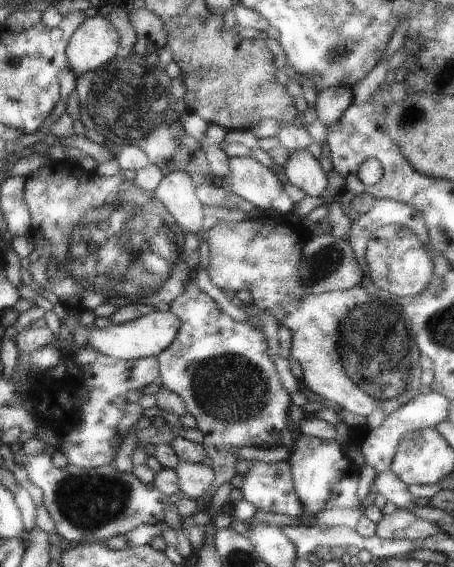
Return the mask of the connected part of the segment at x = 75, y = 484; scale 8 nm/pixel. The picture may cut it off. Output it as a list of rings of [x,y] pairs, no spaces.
[[[51,449],[31,456],[27,454],[21,466],[33,486],[43,491],[43,505],[55,523],[55,533],[67,542],[109,541],[140,524],[157,525],[163,520],[167,496],[153,483],[143,484],[132,473],[120,472],[115,465],[80,469],[67,466],[57,469]]]

